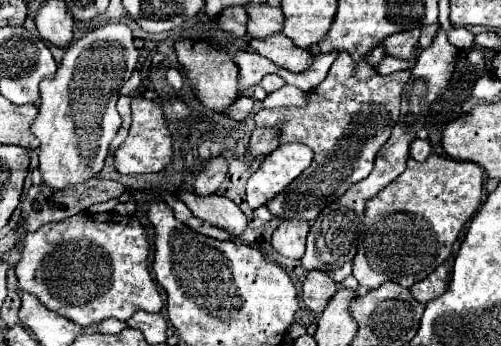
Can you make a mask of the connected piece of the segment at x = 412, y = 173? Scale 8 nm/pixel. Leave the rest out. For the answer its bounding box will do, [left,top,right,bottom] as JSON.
[353,154,483,290]

